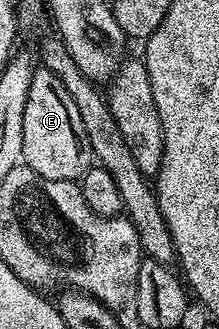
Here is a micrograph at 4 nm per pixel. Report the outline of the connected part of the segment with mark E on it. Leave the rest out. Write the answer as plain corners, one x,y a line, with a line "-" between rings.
37,69
30,81
26,114
22,117
22,153
27,167
50,181
79,181
94,163
78,106
62,81
45,69

